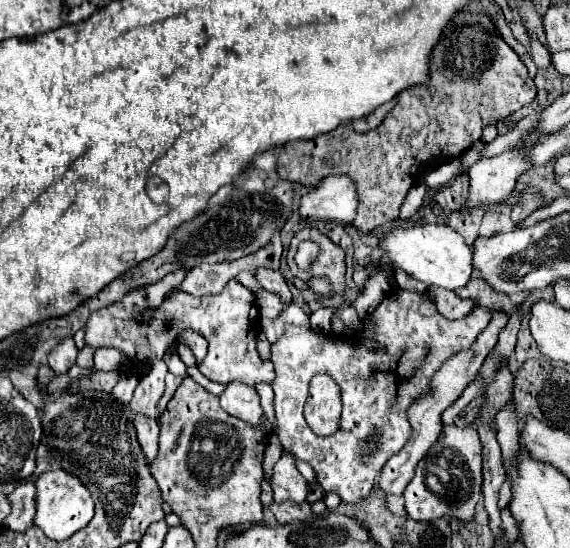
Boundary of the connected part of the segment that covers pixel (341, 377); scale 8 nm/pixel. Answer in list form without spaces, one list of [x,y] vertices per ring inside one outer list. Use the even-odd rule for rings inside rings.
[[[398,290],[396,294],[386,296],[372,316],[376,320],[376,336],[380,340],[380,350],[368,350],[366,346],[360,344],[358,338],[350,338],[342,334],[338,336],[318,334],[306,326],[286,326],[284,334],[272,346],[272,364],[276,372],[272,388],[276,392],[274,408],[278,420],[278,438],[282,446],[288,452],[292,452],[296,458],[308,462],[314,468],[318,484],[326,492],[336,492],[344,502],[352,502],[352,504],[370,496],[374,480],[380,476],[380,470],[386,464],[386,460],[398,450],[402,450],[402,446],[408,442],[410,436],[410,424],[406,418],[408,406],[430,388],[430,378],[444,364],[444,360],[448,360],[450,356],[454,356],[464,348],[470,348],[472,340],[476,340],[476,336],[488,326],[490,320],[490,312],[482,308],[474,308],[472,314],[468,314],[462,320],[448,320],[442,314],[438,314],[428,292],[418,294],[410,290]],[[314,374],[328,374],[342,388],[342,404],[344,404],[342,424],[336,434],[326,438],[312,434],[312,430],[308,428],[302,416],[310,378]]]

